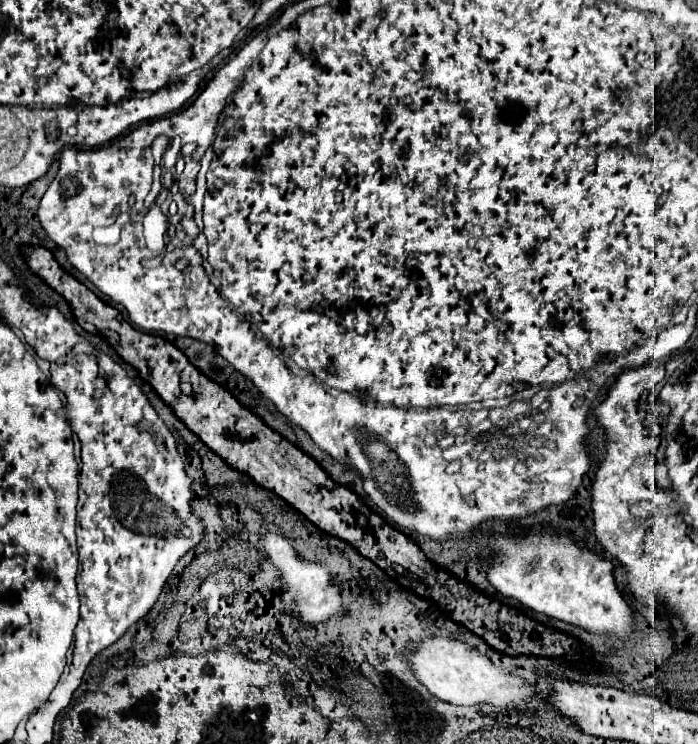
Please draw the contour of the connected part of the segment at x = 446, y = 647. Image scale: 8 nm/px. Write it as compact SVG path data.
M430 638L418 644L418 650L414 650L408 656L412 670L416 672L418 680L440 700L450 704L492 704L498 708L518 708L520 712L526 712L526 698L534 696L534 686L528 684L520 676L506 674L504 670L492 666L492 662L476 652L476 648L460 642L460 640L448 640L448 638Z

